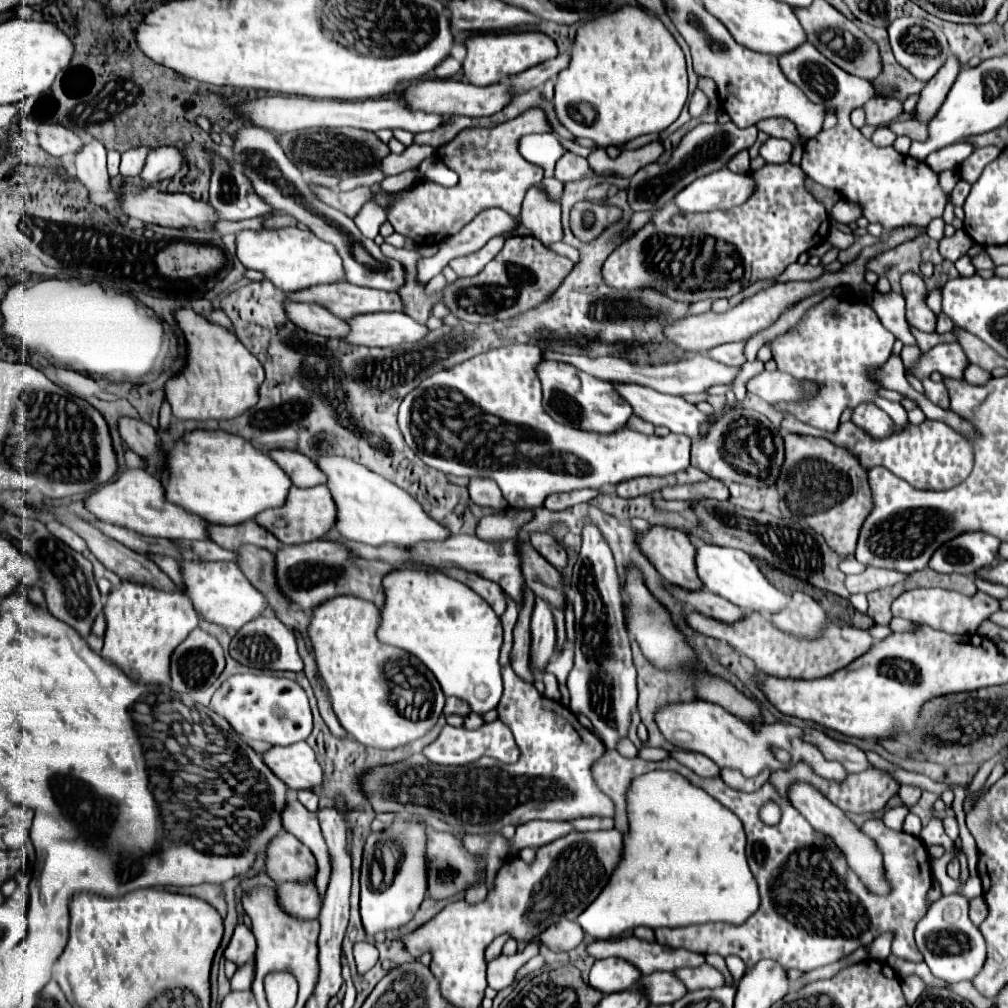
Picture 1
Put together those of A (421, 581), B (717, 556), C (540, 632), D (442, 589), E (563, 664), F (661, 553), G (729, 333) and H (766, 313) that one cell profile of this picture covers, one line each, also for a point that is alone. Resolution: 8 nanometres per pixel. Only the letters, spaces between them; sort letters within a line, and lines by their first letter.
A D
B
C
E
F
G H

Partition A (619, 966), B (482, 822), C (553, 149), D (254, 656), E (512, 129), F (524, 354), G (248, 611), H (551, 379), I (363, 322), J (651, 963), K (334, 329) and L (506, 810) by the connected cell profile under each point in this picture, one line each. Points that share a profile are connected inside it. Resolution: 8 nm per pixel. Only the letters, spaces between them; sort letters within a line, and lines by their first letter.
A
B L
C
D
E
F
G
H
I
J
K

